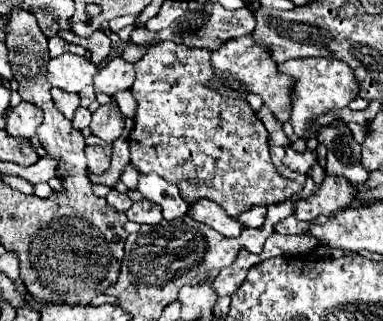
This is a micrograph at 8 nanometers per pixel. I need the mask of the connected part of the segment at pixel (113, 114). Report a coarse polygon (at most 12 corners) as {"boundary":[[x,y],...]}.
{"boundary":[[101,105],[91,119],[91,133],[113,143],[125,117]]}

